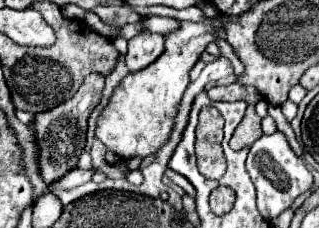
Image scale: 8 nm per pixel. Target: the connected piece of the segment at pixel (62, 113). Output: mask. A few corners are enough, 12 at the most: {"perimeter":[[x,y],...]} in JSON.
{"perimeter":[[102,74],[72,98],[34,116],[38,168],[46,186],[76,168]]}

